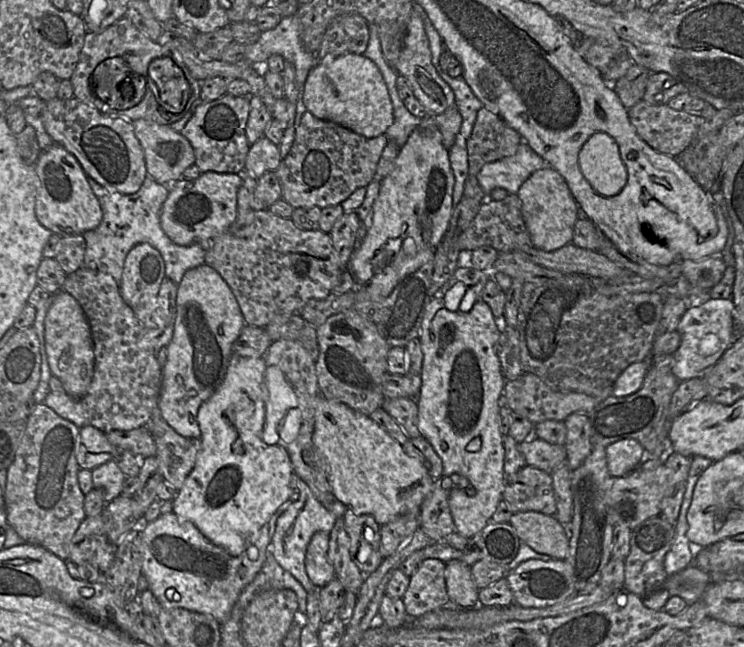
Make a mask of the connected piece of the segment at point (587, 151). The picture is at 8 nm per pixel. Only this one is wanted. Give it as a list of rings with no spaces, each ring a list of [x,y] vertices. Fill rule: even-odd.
[[[593,134],[582,146],[579,167],[592,188],[600,195],[619,194],[627,183],[627,169],[617,142],[608,134]]]

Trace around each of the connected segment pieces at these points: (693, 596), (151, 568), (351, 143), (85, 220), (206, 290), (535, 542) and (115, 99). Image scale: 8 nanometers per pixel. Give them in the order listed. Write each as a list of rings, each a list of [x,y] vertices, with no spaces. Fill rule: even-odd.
[[[695,565],[669,576],[664,584],[670,596],[679,596],[690,606],[702,599],[702,596],[711,584],[710,573],[704,572]]]
[[[291,504],[280,506],[258,532],[258,538],[237,557],[229,555],[222,547],[213,544],[196,525],[178,517],[174,512],[161,514],[152,522],[140,526],[142,570],[163,609],[184,608],[210,614],[220,625],[229,618],[243,588],[251,583],[261,570],[270,551],[279,515]]]
[[[309,110],[296,129],[288,155],[276,169],[282,198],[295,208],[325,208],[341,204],[357,188],[374,180],[376,168],[389,139],[386,135],[365,138],[337,123],[315,117]]]
[[[54,143],[41,152],[35,163],[35,171],[39,178],[35,213],[40,224],[60,236],[80,235],[99,226],[103,218],[99,200],[73,154]]]
[[[204,263],[185,272],[177,285],[176,319],[173,335],[167,346],[167,360],[162,369],[162,384],[158,400],[163,419],[181,436],[190,439],[201,438],[197,420],[199,408],[222,384],[233,354],[232,345],[245,324],[232,290],[215,269]]]
[[[533,511],[519,512],[512,514],[509,524],[520,541],[537,553],[553,559],[566,559],[569,550],[568,530],[555,516]]]
[[[120,57],[107,58],[93,71],[98,97],[111,108],[135,107],[145,94],[145,80]]]

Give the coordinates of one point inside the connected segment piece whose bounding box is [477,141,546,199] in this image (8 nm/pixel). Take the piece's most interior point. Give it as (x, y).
(509, 173)

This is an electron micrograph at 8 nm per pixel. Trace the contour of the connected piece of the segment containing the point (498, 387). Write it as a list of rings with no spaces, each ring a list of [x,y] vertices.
[[[433,297],[427,305],[420,329],[423,352],[422,382],[416,402],[418,406],[418,429],[442,460],[443,476],[460,474],[468,479],[466,488],[453,487],[448,504],[455,531],[465,538],[472,538],[490,521],[502,500],[505,487],[503,435],[500,431],[500,408],[506,380],[498,357],[498,340],[502,324],[497,320],[487,303],[475,302],[469,312],[450,311],[445,306],[445,297]]]

